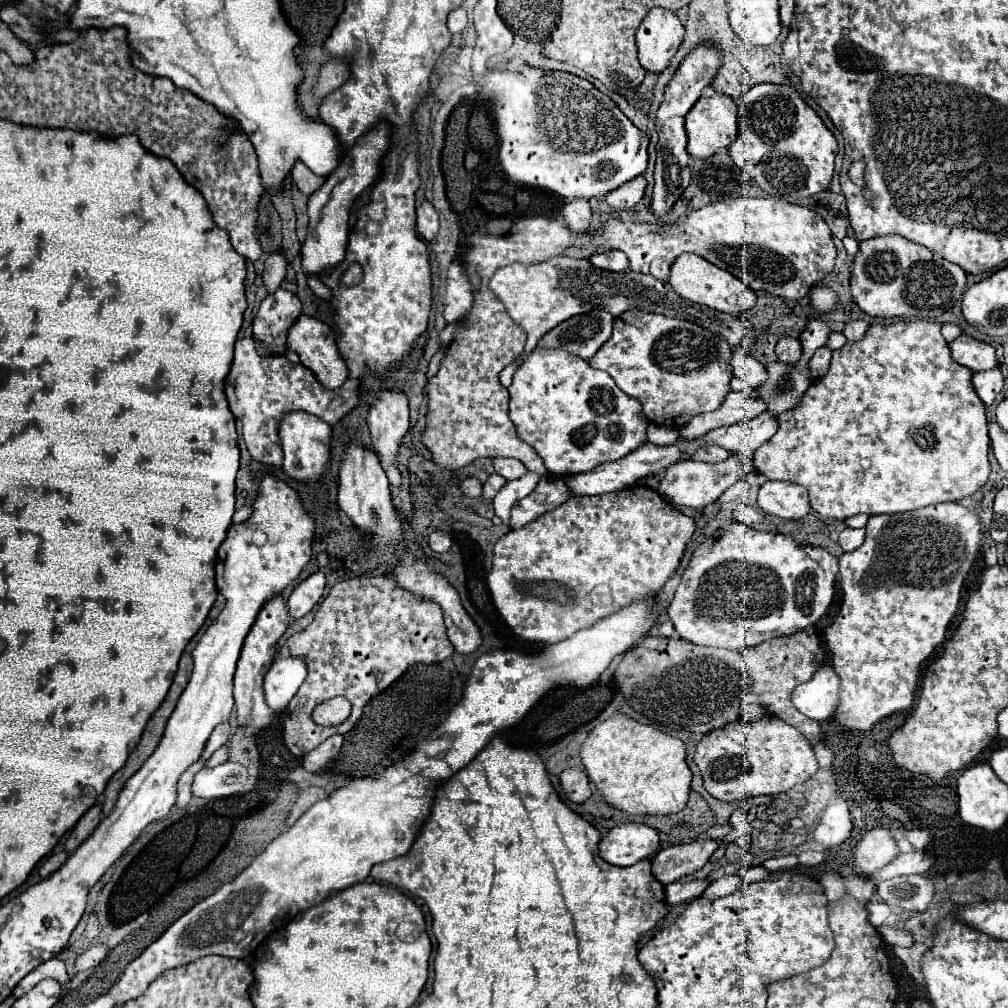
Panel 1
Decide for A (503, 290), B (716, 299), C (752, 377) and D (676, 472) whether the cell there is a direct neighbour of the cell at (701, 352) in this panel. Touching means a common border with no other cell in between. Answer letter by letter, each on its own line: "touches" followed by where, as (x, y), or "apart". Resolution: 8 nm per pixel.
A: touches (682, 319)
B: apart
C: touches (731, 362)
D: apart

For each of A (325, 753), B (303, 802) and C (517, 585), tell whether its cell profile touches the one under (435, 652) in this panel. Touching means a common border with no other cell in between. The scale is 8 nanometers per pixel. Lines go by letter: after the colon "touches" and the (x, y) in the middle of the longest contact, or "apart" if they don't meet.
A: touches (321, 742)
B: apart
C: apart

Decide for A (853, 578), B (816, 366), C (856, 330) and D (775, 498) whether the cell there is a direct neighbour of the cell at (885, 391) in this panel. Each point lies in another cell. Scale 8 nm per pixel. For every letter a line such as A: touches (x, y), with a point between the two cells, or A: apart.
A: touches (908, 510)
B: touches (828, 368)
C: touches (863, 335)
D: touches (799, 484)

